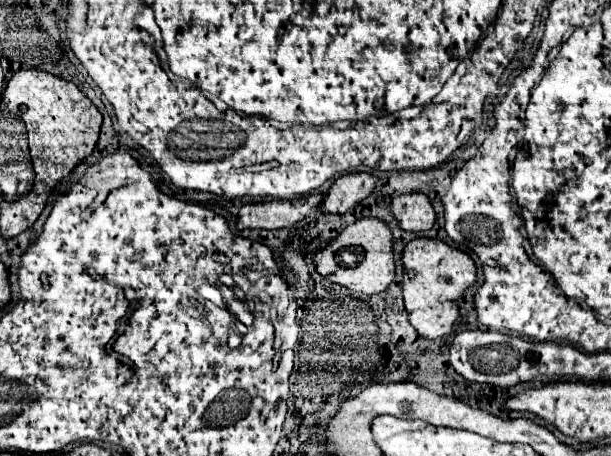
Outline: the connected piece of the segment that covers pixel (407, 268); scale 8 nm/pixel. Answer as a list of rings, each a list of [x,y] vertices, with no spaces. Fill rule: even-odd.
[[[416,238],[408,242],[402,250],[402,296],[406,312],[416,310],[418,304],[428,306],[434,302],[444,300],[456,300],[464,294],[466,288],[470,288],[476,282],[476,264],[474,260],[458,250],[448,246],[442,240],[430,240],[430,238]]]

